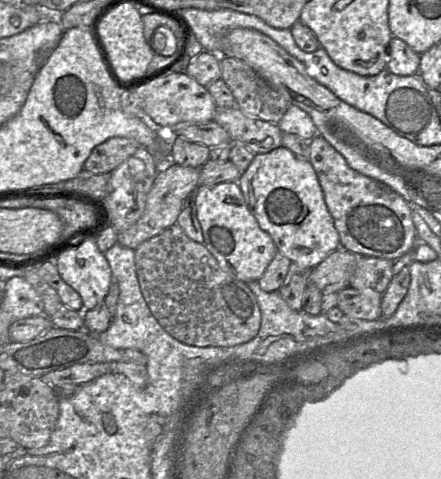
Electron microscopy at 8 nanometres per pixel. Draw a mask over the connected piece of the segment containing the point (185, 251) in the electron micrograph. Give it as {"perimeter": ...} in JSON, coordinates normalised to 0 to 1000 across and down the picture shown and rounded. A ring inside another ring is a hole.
{"perimeter":[[[399,466],[306,520],[306,555],[320,612],[347,660],[390,704],[449,724],[533,722],[576,706],[592,651],[558,591],[506,566],[460,507],[433,501]]]}

